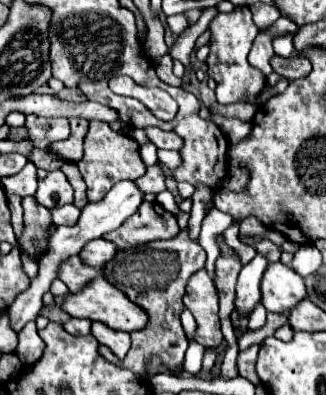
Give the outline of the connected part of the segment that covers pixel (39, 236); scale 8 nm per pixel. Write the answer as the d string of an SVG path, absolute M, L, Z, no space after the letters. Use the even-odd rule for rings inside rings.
M24 198L24 230L18 238L18 244L26 256L30 256L34 262L38 262L38 254L46 250L48 244L48 228L52 226L50 210L44 206L38 206L34 198Z

